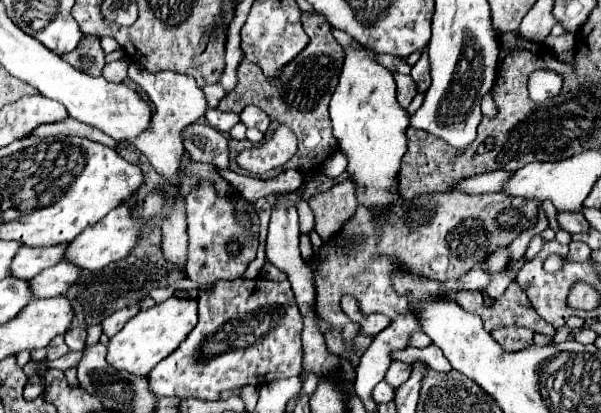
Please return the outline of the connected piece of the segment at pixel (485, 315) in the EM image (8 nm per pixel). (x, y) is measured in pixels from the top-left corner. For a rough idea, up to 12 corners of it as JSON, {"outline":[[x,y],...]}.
{"outline":[[516,282],[480,316],[488,332],[524,326],[550,338],[556,332],[528,304]]}

